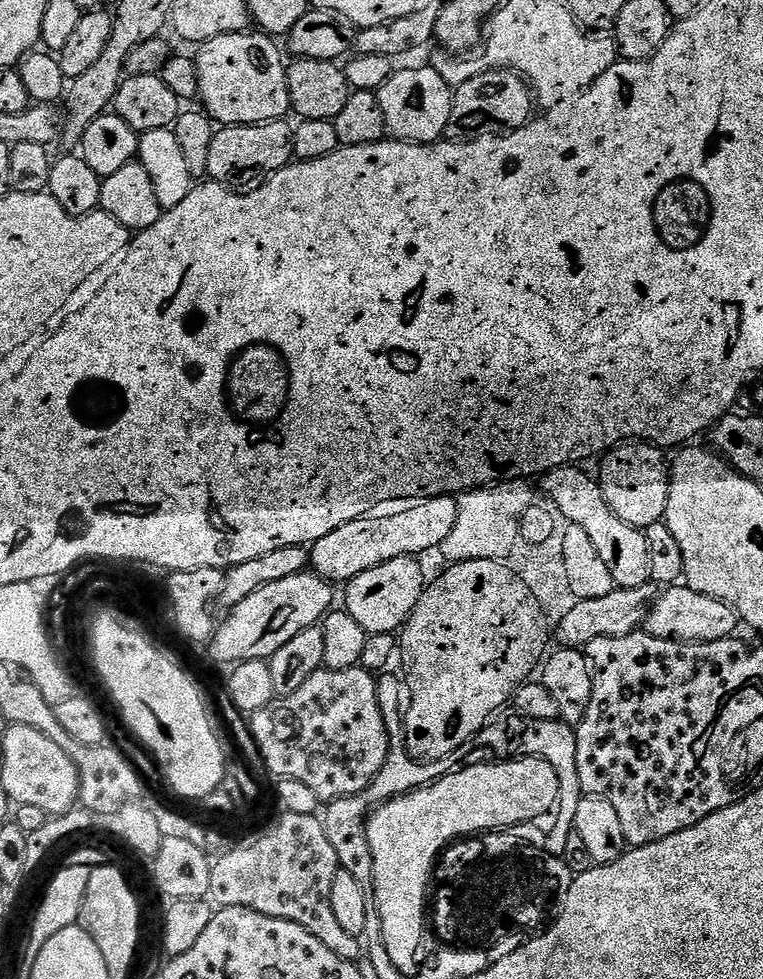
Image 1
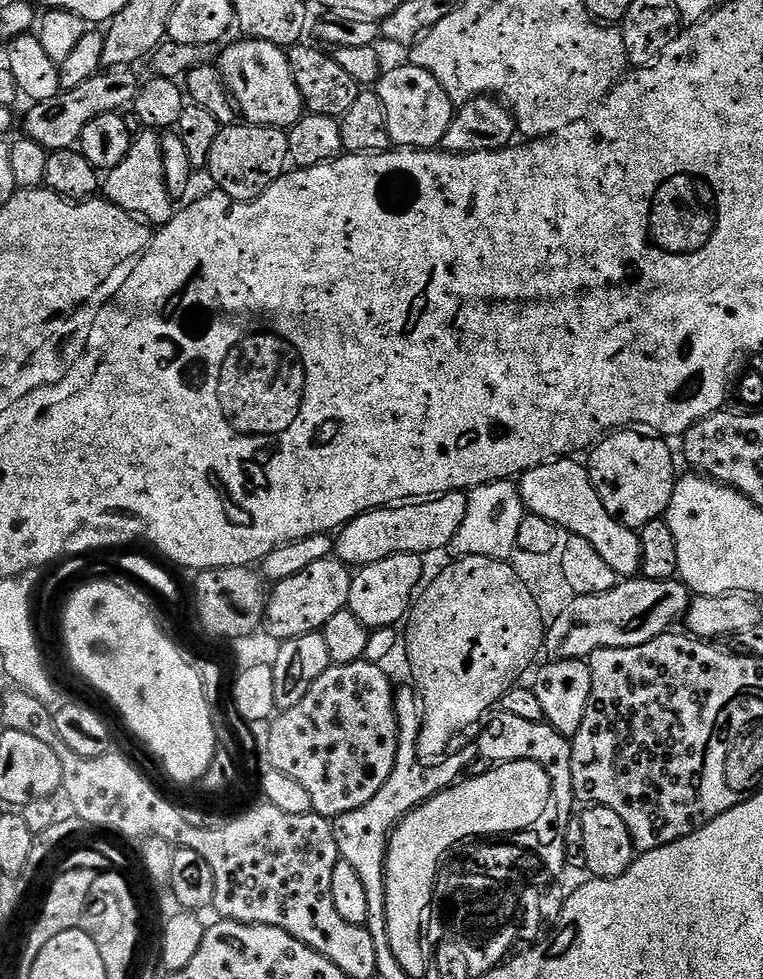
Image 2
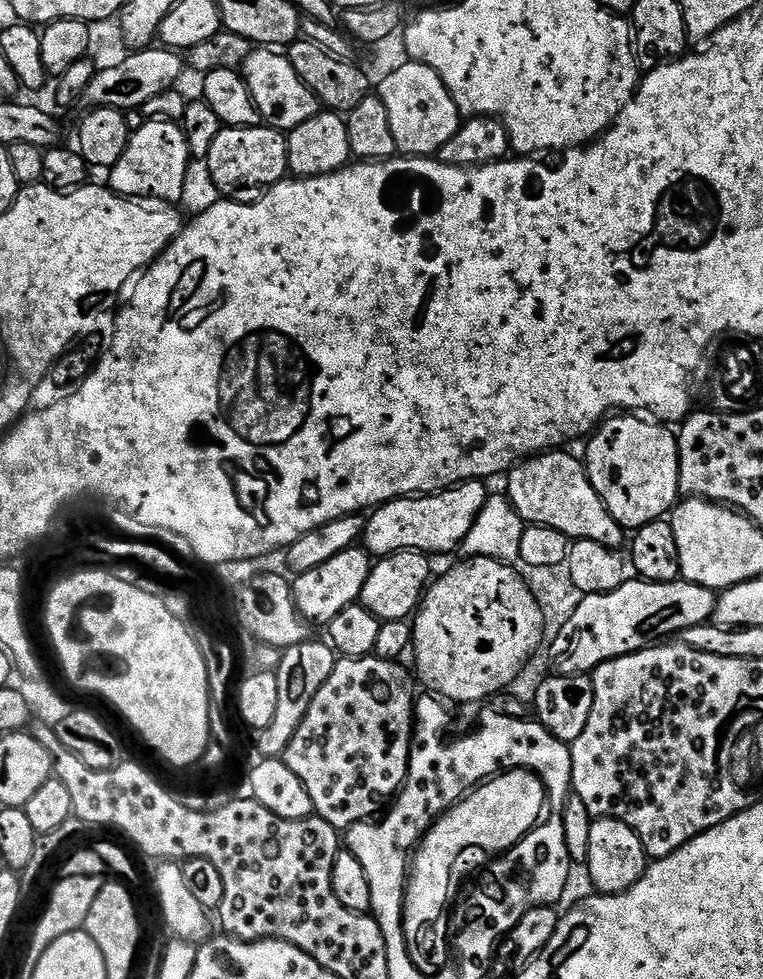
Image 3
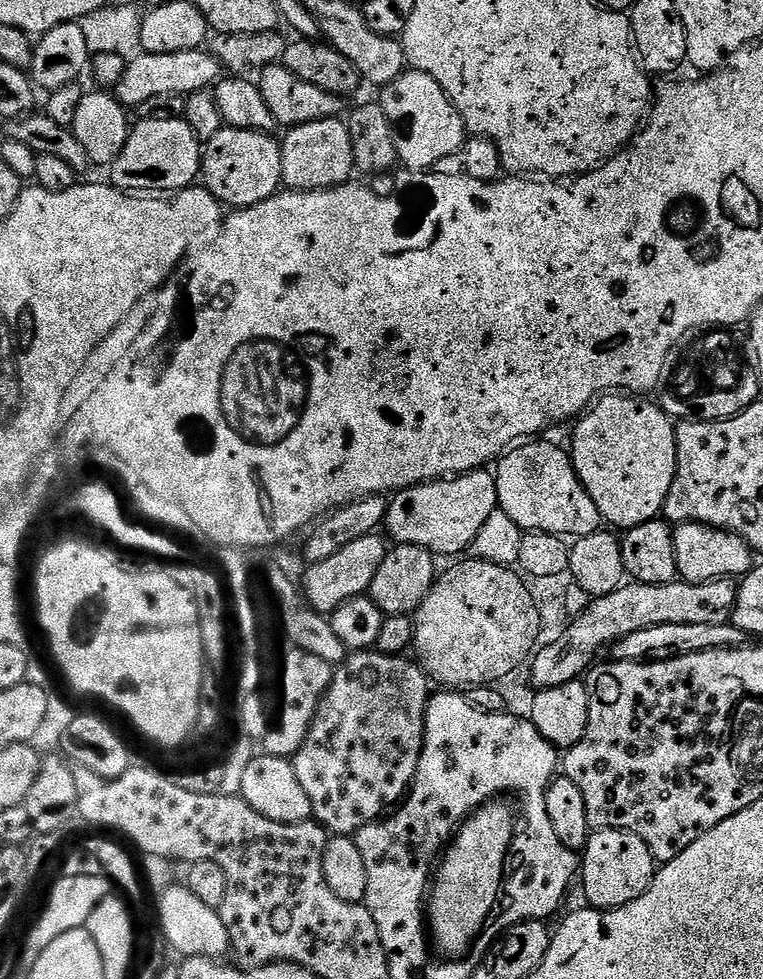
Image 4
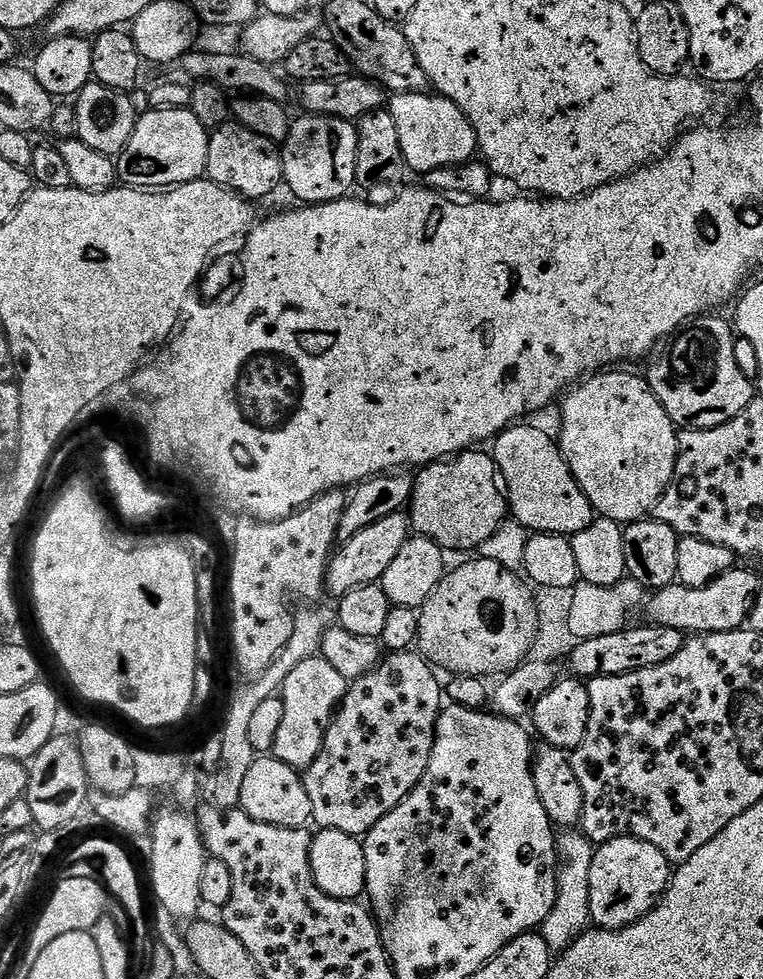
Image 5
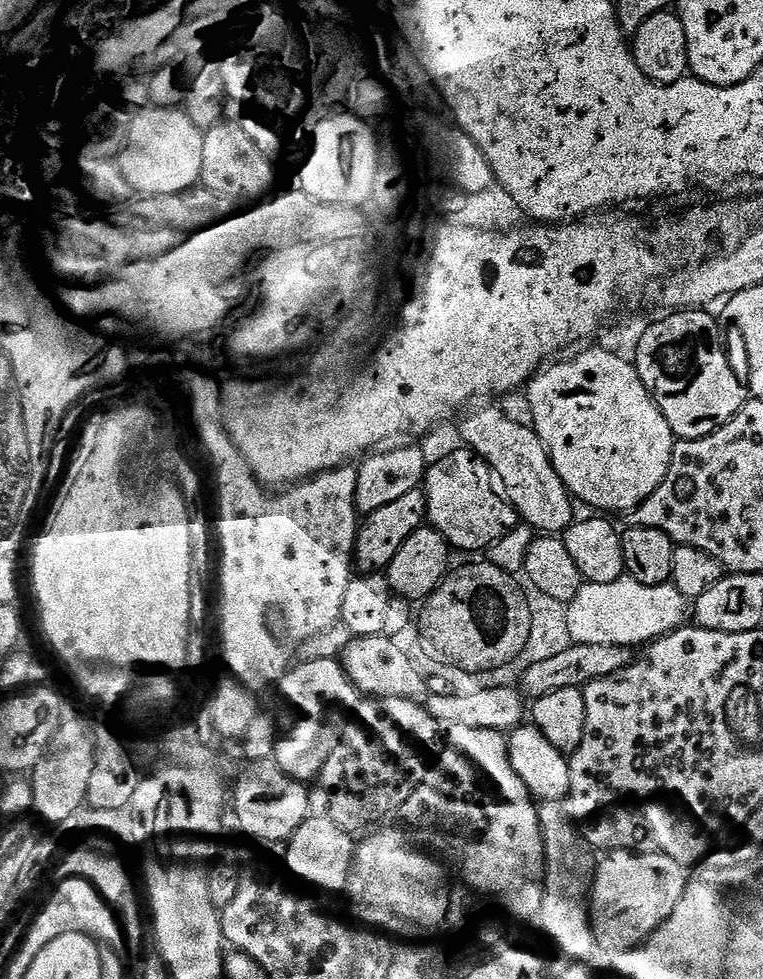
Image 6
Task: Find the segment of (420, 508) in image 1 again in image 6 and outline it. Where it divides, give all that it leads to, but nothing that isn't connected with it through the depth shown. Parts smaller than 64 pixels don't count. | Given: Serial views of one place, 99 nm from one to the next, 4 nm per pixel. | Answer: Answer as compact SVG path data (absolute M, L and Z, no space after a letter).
M467 446L433 463L422 487L428 495L427 523L441 532L455 551L483 553L517 527L518 513L498 491L492 467Z

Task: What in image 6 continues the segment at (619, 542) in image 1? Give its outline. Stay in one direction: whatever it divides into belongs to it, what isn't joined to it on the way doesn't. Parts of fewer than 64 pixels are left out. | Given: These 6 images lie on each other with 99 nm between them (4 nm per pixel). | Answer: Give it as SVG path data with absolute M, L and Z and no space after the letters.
M484 408L481 412L474 413L473 416L467 416L463 417L465 418L464 425L460 428L461 434L464 435L463 443L492 467L497 481L502 485L503 495L516 509L519 519L527 527L540 534L564 533L574 522L574 515L572 516L574 497L562 482L562 478L558 478L558 470L554 470L548 448L540 441L535 427L527 423L526 425L519 424L518 421L511 420L506 413L499 412L496 408Z

